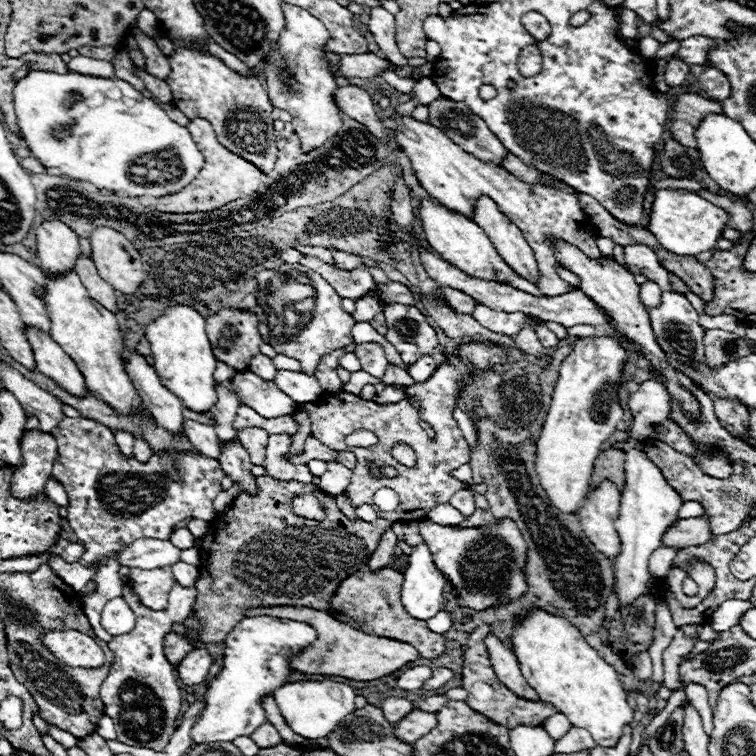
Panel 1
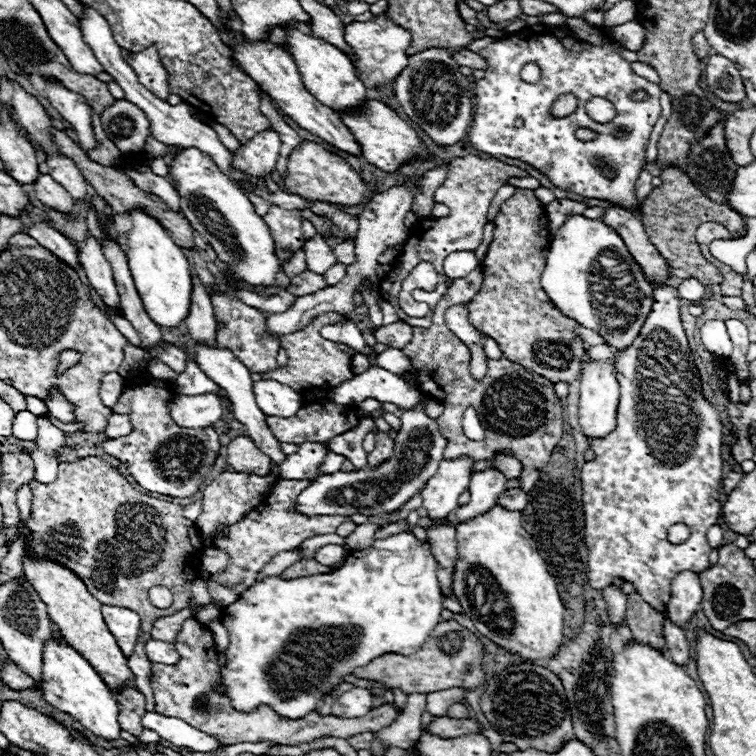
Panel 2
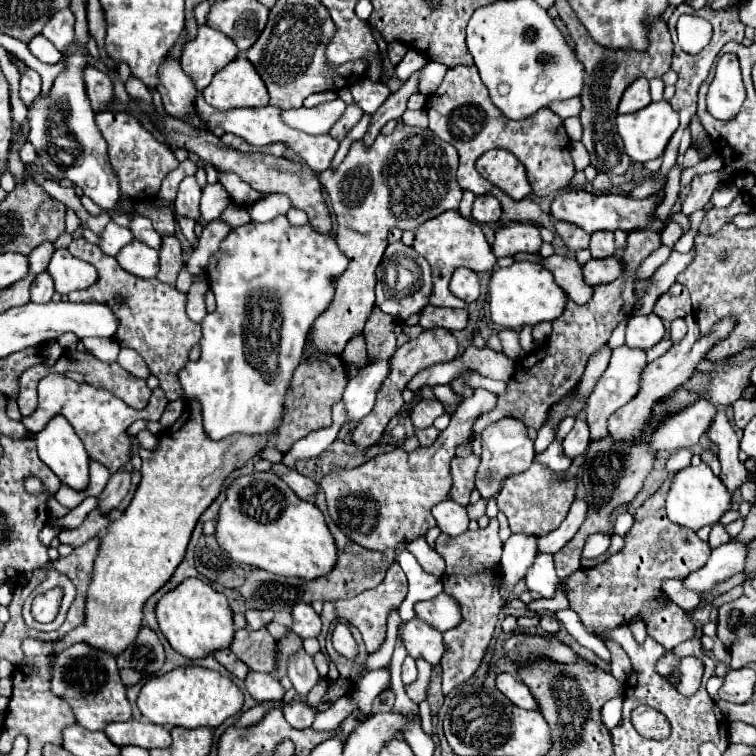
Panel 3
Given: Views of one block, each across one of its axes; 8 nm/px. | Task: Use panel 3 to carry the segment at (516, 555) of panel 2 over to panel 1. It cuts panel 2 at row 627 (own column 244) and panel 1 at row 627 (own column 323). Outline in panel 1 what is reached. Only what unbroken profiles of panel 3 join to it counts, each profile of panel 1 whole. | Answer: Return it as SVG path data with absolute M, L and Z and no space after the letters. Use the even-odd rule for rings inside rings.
M542 608L514 622L512 652L516 654L526 682L540 694L540 700L566 714L574 726L586 728L600 746L614 746L622 726L632 722L634 712L626 702L626 690L614 668L602 660L598 650L588 646L584 636L566 618Z

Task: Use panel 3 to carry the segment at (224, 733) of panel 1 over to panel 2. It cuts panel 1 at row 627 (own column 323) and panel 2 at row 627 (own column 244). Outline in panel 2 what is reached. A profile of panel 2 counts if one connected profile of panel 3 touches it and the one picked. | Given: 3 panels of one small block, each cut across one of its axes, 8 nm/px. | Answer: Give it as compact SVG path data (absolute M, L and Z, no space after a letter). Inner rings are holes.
M400 532L400 534L394 534L394 536L388 536L388 538L382 538L382 540L374 540L374 544L370 548L364 548L364 550L354 550L354 554L346 560L346 564L338 570L338 572L332 572L332 574L316 574L316 576L306 576L306 578L292 578L292 580L284 580L280 576L266 576L262 580L256 580L252 586L248 586L244 590L244 594L240 594L240 598L222 610L222 624L224 628L228 630L228 636L230 636L230 646L226 648L226 664L222 666L222 682L228 690L228 696L230 696L230 702L236 710L242 710L242 712L252 712L260 706L270 706L276 714L280 714L282 718L304 718L306 714L314 712L316 706L318 706L318 700L326 694L330 694L336 686L342 684L342 678L352 674L354 668L358 666L364 666L366 662L382 656L382 654L388 654L388 652L394 652L394 654L412 654L416 650L420 650L428 638L428 634L434 630L434 626L442 620L440 618L440 612L444 610L442 606L442 590L440 590L440 584L438 584L438 562L436 558L432 556L432 550L430 550L430 544L428 542L420 542L412 532Z

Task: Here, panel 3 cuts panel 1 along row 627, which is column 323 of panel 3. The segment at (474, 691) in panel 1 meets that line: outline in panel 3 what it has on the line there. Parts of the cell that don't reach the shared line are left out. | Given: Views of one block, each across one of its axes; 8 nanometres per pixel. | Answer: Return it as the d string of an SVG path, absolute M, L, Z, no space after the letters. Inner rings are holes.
M478 388L470 398L464 398L458 404L448 428L438 434L432 446L418 446L412 452L396 446L392 452L378 454L354 470L328 474L322 480L322 490L326 492L330 518L352 542L378 552L396 548L400 540L424 536L436 526L432 506L448 500L448 490L452 488L450 462L456 456L456 448L470 440L476 418L490 412L496 406L496 400L498 394Z

